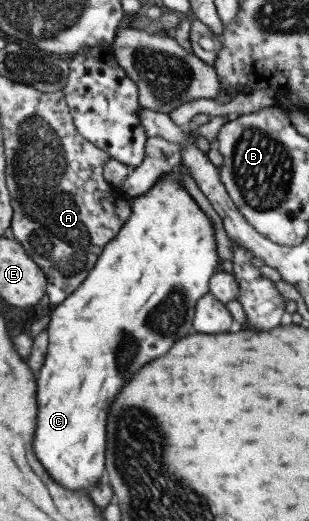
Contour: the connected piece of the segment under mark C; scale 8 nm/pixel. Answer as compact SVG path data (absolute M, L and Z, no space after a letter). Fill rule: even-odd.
M166 173L162 174L152 188L144 194L138 196L136 200L130 202L132 215L127 220L126 225L122 226L121 232L116 238L105 247L100 254L94 268L90 270L88 277L82 282L82 285L76 289L68 298L65 298L60 304L55 305L55 309L50 314L50 322L48 324L48 349L44 364L38 374L38 430L34 436L34 452L38 456L38 460L46 466L46 470L50 472L50 476L54 476L62 486L70 488L70 490L82 490L88 488L90 484L96 484L100 480L100 474L104 470L104 450L106 450L106 422L108 422L108 412L110 406L114 402L114 398L118 396L118 392L122 390L122 386L126 382L132 380L132 376L144 368L148 362L152 362L154 358L166 354L176 338L184 338L192 326L196 303L204 294L209 293L209 283L213 278L213 274L221 268L221 260L217 256L216 242L214 240L213 222L204 211L196 204L194 198L188 193L181 182L176 182L172 178L166 178ZM152 314L148 318L148 328L150 328L150 336L146 342L142 342L142 316Z

